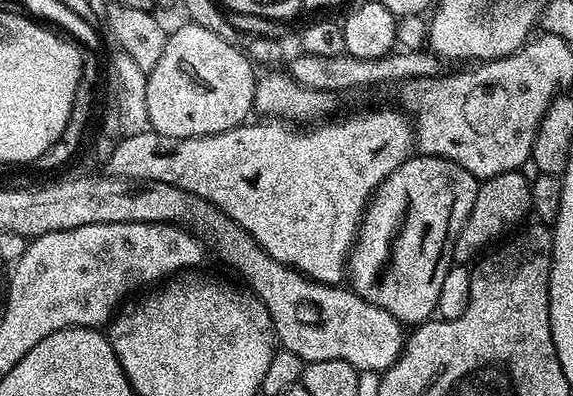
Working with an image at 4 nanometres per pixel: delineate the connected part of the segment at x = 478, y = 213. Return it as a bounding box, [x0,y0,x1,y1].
[454,171,530,265]

